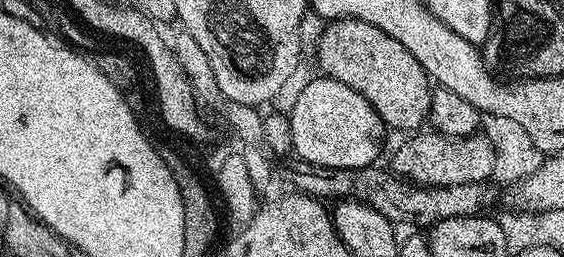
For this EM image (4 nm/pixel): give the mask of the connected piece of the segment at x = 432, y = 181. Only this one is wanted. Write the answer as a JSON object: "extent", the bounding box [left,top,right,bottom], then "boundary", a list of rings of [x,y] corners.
{"extent":[389,129,495,187],"boundary":[[[430,129],[425,131],[407,136],[407,140],[397,147],[389,163],[393,173],[419,186],[436,187],[487,182],[492,177],[495,149],[484,134],[452,138]]]}

